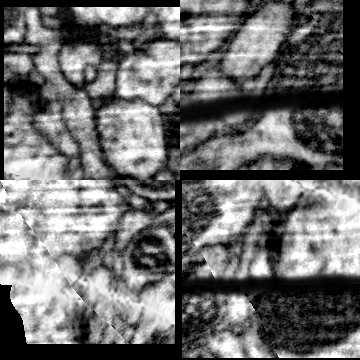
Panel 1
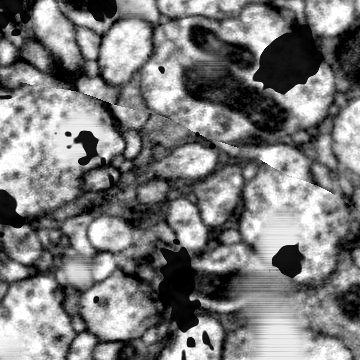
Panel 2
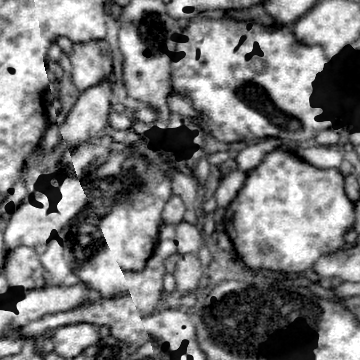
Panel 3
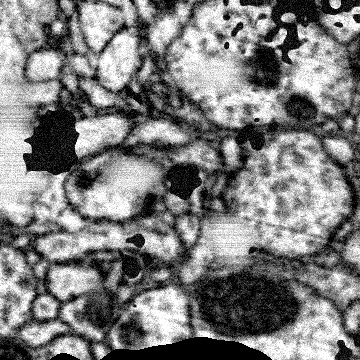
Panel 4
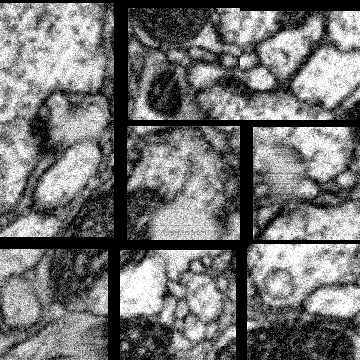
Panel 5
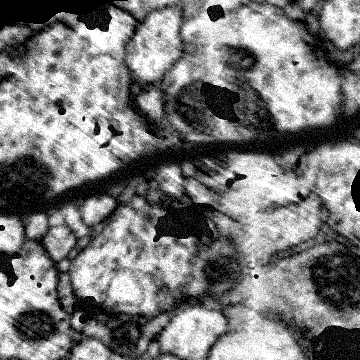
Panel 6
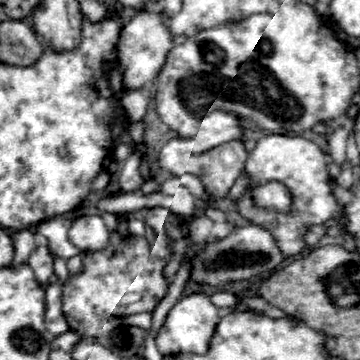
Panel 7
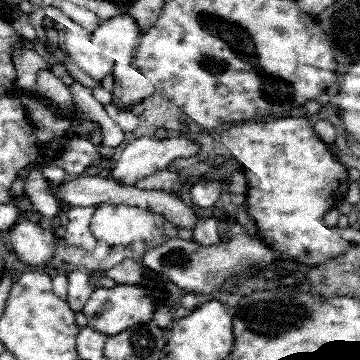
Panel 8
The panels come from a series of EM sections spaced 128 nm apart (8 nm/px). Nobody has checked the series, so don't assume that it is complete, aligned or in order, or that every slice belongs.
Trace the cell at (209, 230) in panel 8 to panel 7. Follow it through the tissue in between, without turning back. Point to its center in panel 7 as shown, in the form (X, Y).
(179, 201)

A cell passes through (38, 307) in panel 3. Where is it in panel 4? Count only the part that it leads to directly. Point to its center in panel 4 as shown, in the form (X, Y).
(150, 235)

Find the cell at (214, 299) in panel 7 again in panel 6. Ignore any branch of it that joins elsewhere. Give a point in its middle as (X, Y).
(153, 329)

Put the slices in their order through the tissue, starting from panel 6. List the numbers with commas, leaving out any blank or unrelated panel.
6, 7, 2, 8, 4, 3, 5, 1

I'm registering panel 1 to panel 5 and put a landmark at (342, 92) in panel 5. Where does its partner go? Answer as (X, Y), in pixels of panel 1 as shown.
(170, 80)

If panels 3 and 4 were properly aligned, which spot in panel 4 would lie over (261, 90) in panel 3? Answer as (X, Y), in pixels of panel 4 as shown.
(272, 75)

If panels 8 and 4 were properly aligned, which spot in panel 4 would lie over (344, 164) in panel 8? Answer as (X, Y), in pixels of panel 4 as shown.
(351, 185)

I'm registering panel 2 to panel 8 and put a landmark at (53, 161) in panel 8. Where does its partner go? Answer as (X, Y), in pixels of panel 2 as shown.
(53, 169)

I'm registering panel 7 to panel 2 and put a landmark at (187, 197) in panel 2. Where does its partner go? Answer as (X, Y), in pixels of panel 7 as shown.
(164, 200)

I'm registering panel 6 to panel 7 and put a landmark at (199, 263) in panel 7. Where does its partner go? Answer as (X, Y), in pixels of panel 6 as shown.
(200, 269)

